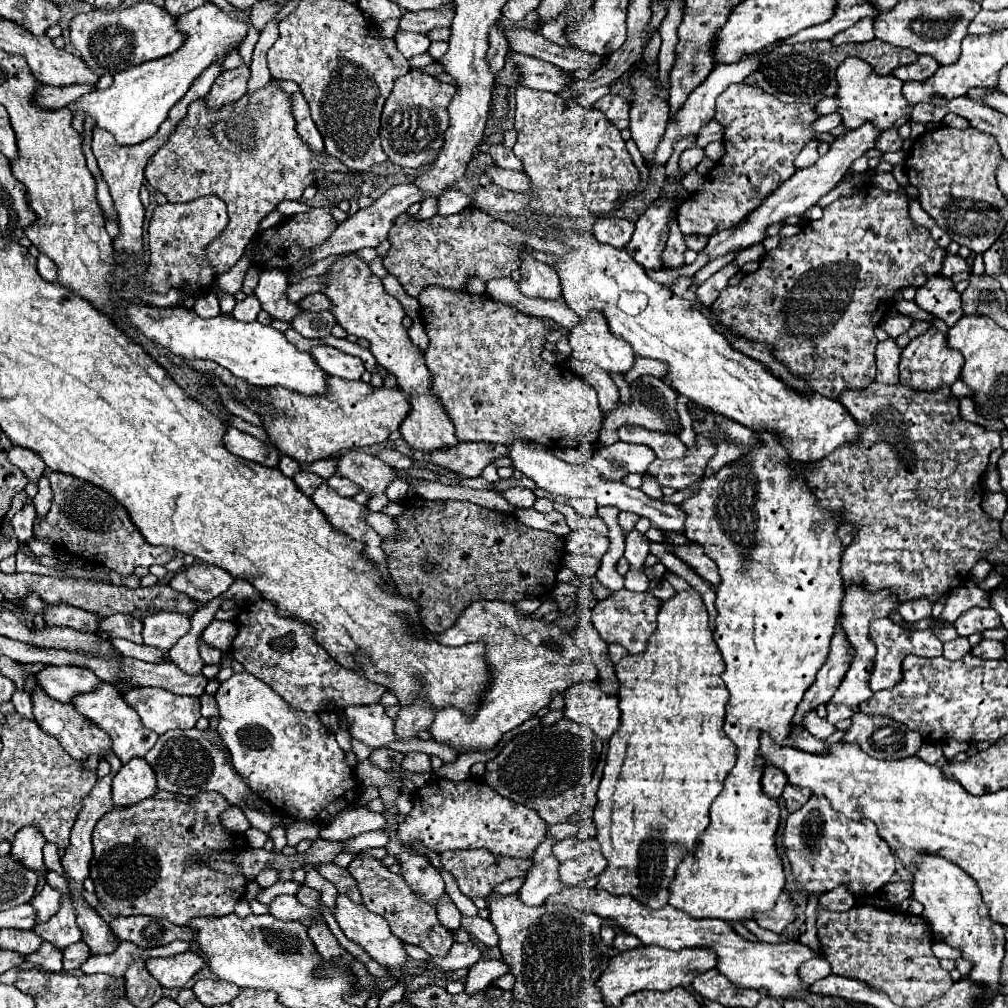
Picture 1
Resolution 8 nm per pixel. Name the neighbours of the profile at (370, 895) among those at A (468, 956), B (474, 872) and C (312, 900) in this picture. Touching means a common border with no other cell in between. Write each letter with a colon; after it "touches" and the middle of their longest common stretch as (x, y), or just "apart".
A: touches (445, 955)
B: apart
C: apart

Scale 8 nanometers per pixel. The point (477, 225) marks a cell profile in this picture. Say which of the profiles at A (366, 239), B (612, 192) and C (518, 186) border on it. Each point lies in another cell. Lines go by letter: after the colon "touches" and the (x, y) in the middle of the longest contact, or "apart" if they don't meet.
A: touches (394, 222)
B: touches (479, 208)
C: apart

